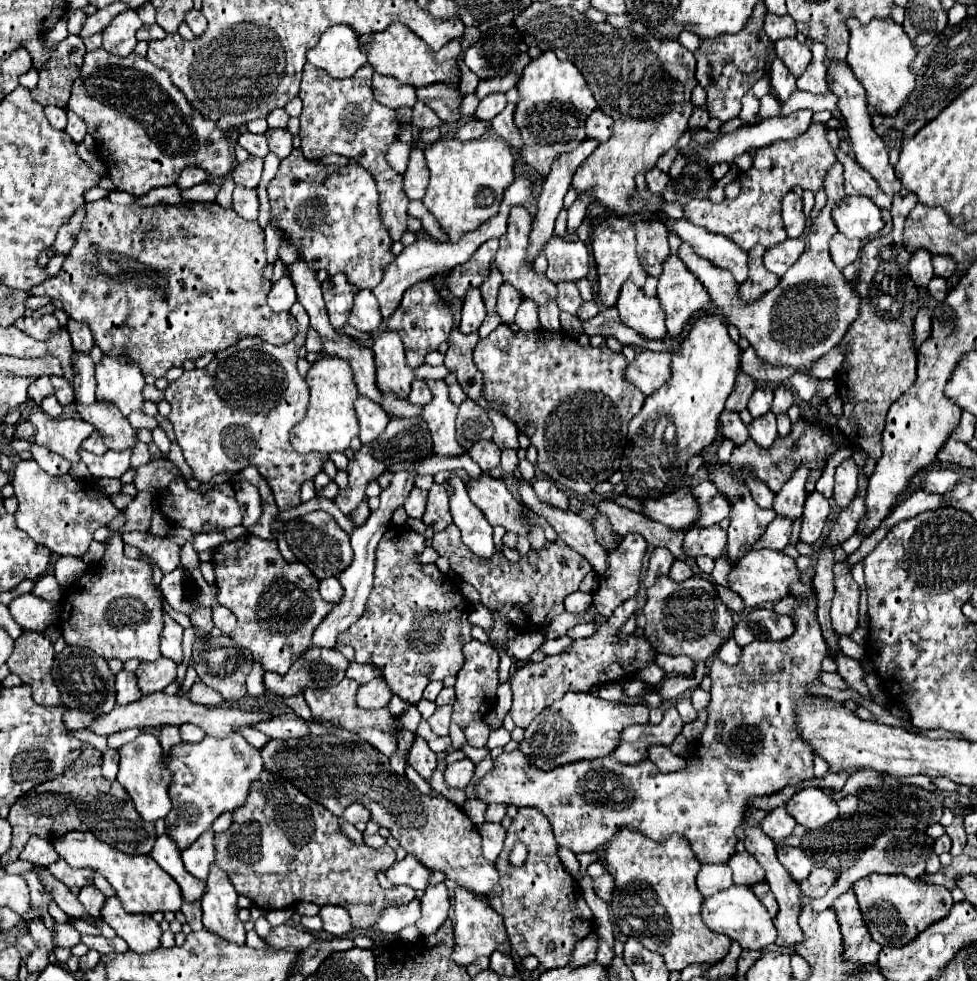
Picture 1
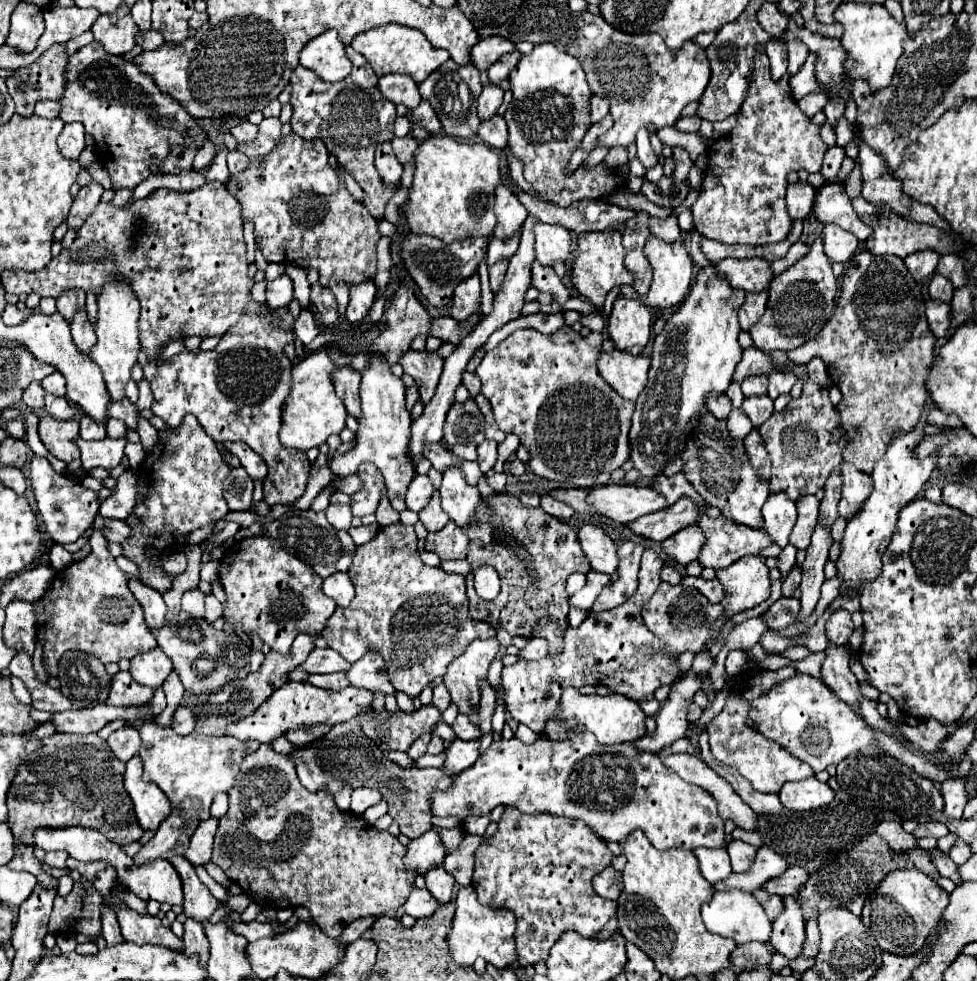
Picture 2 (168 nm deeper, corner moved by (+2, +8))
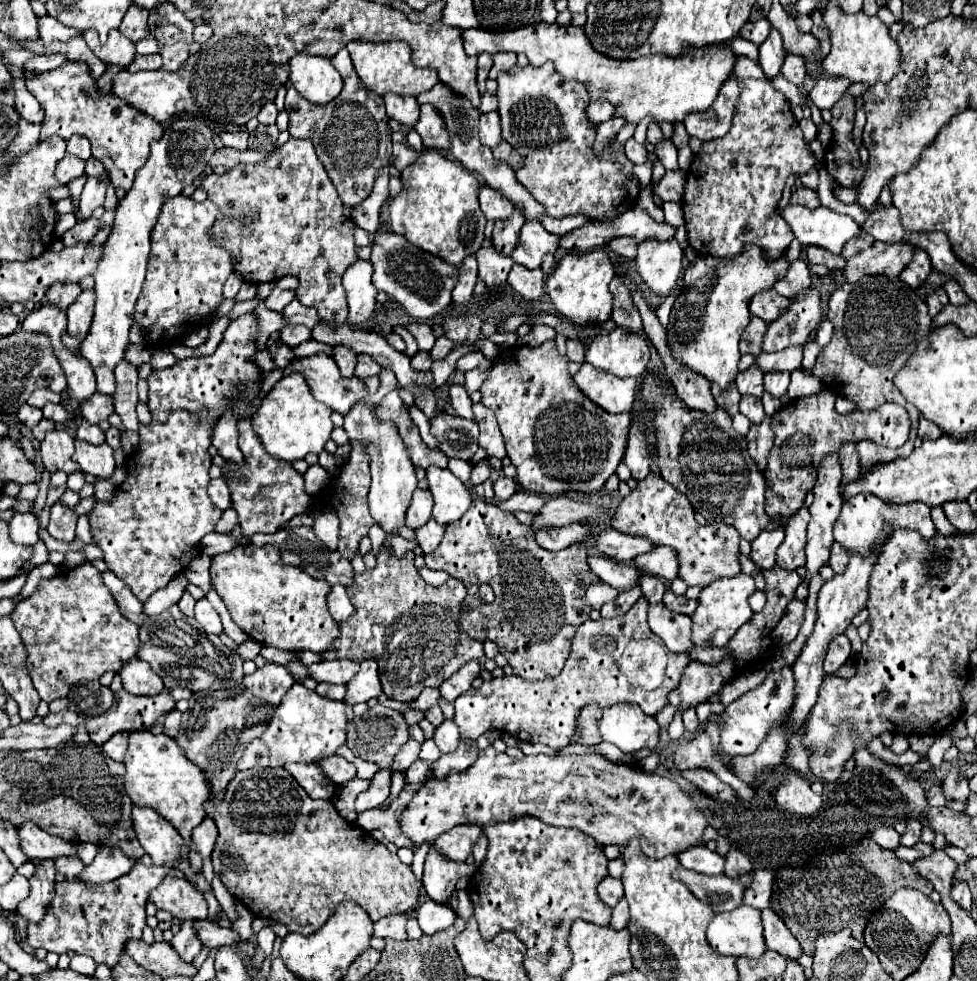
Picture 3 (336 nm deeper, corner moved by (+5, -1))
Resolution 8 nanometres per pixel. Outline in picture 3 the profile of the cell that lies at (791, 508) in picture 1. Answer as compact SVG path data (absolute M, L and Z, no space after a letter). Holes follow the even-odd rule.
M784 527L764 529L758 539L752 541L752 561L762 569L772 569L776 563L776 549L784 539Z

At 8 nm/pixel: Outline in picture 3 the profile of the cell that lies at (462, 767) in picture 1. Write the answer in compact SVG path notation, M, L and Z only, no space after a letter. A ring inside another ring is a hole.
M462 739L456 751L446 753L432 763L432 775L436 779L444 779L450 771L466 771L476 761L476 757L478 757L476 741Z

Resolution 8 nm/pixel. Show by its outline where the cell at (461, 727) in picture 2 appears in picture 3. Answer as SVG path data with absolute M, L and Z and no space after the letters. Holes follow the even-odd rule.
M444 721L442 725L436 727L434 741L442 753L450 753L450 751L458 749L458 743L460 743L458 725L454 721Z

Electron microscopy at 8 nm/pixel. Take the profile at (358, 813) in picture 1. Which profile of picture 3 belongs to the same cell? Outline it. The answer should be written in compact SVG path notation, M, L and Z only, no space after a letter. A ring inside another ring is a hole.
M382 769L372 777L370 789L360 793L356 799L356 813L358 815L366 809L380 807L386 801L388 793L390 793L390 775L392 775L392 769Z

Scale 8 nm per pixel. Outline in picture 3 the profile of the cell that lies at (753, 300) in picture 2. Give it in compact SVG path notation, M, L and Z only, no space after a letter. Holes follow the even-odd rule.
M752 317L740 339L740 353L760 355L762 353L762 337L764 337L766 329L768 329L768 323L764 319Z

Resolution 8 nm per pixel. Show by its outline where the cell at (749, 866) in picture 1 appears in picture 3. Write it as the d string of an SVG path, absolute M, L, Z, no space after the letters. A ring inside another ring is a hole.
M730 849L730 851L726 853L724 875L728 875L728 877L740 877L740 875L744 875L744 873L750 873L752 869L754 869L754 867L752 867L750 859L748 859L744 853L740 853L738 849Z

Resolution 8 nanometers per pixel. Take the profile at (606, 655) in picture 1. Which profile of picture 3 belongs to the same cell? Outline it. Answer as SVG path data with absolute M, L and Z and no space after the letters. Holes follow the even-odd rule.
M640 597L634 607L620 617L586 621L578 627L572 639L572 651L566 659L566 665L560 675L530 683L518 679L518 675L484 681L480 689L470 689L462 693L456 703L454 723L460 727L462 739L478 739L484 731L502 729L512 737L528 743L544 743L554 751L564 749L570 743L570 737L576 729L576 713L588 703L598 703L600 707L610 707L614 703L636 703L646 715L658 713L666 705L666 695L678 687L680 675L692 661L688 652L670 653L670 665L666 677L656 689L646 689L632 685L626 675L620 673L618 661L630 641L640 641L654 637L646 623L648 601Z

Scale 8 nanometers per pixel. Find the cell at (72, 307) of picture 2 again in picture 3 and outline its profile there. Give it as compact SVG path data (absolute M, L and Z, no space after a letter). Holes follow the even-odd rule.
M54 283L54 287L48 289L46 297L52 305L58 305L60 311L66 311L70 307L70 303L74 303L74 299L82 293L80 285L76 283Z

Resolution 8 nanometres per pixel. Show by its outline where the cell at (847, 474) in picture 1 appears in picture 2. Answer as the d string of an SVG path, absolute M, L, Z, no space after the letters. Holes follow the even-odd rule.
M843 462L843 494L839 502L839 516L851 520L855 514L859 514L863 502L869 498L869 492L873 492L871 476L861 474L859 470L853 470L853 464Z

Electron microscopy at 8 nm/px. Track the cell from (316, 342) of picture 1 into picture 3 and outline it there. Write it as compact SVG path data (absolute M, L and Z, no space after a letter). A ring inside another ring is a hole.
M286 325L286 327L280 331L280 337L282 337L282 341L284 341L288 347L296 347L296 345L312 339L310 329L308 329L308 327L302 327L302 325L294 325L294 327Z

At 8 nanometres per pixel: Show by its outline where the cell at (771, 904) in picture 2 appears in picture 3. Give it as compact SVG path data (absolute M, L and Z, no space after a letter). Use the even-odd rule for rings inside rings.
M762 911L762 923L764 923L764 939L766 947L772 951L778 951L780 955L798 959L802 955L802 947L794 939L794 935L788 931L788 927L782 923L782 919L772 911Z

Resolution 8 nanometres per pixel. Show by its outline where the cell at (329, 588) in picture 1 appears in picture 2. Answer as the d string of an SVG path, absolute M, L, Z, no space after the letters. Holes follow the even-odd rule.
M337 572L337 574L327 576L323 580L323 592L327 596L331 596L337 602L337 606L341 606L341 608L349 606L355 596L355 588L345 572Z

